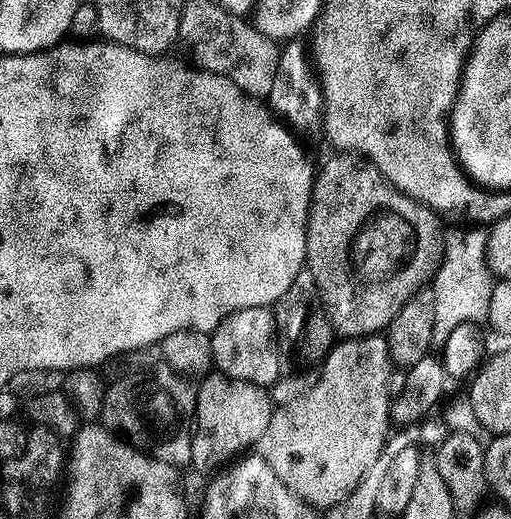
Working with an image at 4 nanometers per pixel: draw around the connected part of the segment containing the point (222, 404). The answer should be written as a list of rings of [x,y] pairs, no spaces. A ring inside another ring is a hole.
[[[221,372],[208,373],[196,391],[191,467],[210,474],[231,463],[248,446],[257,445],[270,424],[273,407],[271,393],[263,385],[231,379]]]

